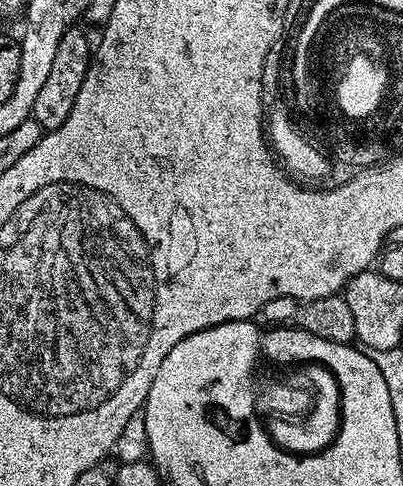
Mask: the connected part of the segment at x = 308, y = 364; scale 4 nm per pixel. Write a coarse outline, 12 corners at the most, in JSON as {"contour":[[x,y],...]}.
{"contour":[[251,337],[251,417],[291,461],[323,457],[347,425],[327,361],[279,361]]}

